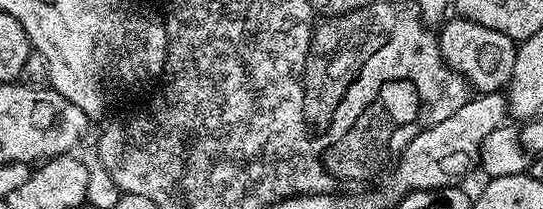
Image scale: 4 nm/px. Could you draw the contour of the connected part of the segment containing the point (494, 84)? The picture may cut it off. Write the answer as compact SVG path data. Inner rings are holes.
M461 17L447 18L441 24L437 37L444 61L453 71L465 77L475 92L502 91L509 84L518 56L515 40L504 33L496 33L496 29L488 29L488 25L476 25L476 21Z

